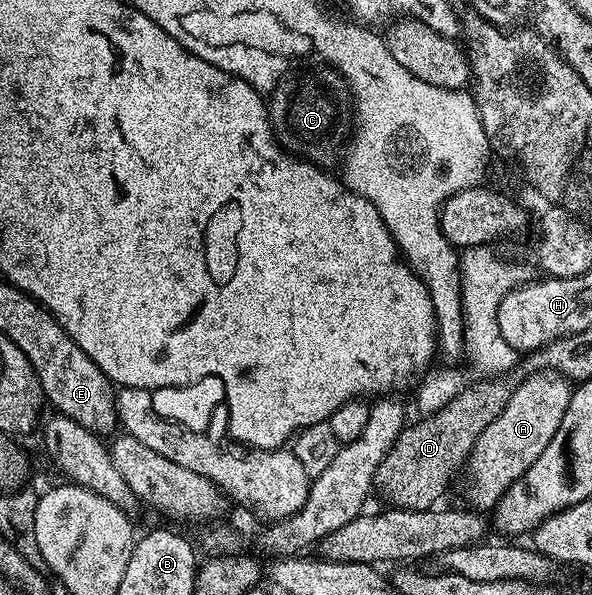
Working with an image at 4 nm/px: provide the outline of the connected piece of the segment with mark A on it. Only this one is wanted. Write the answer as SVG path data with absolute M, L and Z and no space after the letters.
M556 370L535 372L524 377L526 380L514 387L507 406L479 434L475 446L469 451L469 500L476 511L485 514L497 507L497 502L509 487L529 469L531 462L547 450L547 442L555 438L571 395L570 381Z

